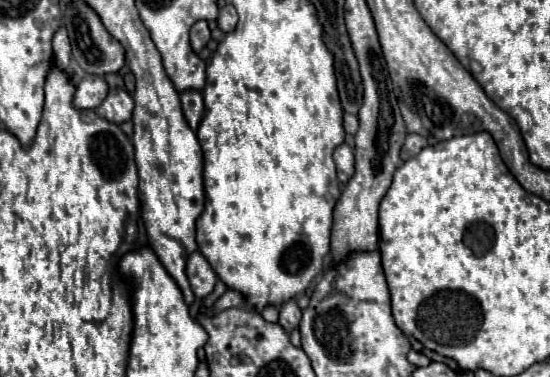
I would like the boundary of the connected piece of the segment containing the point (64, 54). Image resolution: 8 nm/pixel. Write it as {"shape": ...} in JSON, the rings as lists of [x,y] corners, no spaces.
{"shape":[[[61,26],[55,32],[53,50],[55,50],[55,62],[59,70],[67,70],[71,60],[71,46],[65,26]]]}

